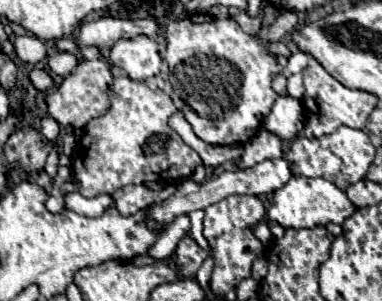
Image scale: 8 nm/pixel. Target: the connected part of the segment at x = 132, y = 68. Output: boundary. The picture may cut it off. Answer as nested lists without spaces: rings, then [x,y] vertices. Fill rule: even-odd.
[[[138,36],[134,40],[118,40],[112,46],[110,62],[122,68],[132,80],[146,80],[160,74],[162,58],[158,54],[156,42],[148,36]]]

